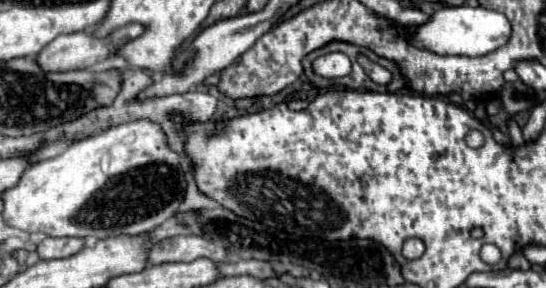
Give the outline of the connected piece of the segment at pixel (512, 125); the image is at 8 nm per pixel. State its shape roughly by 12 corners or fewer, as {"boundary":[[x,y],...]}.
{"boundary":[[509,118],[509,138],[513,146],[521,146],[523,134],[519,124],[513,118]]}

